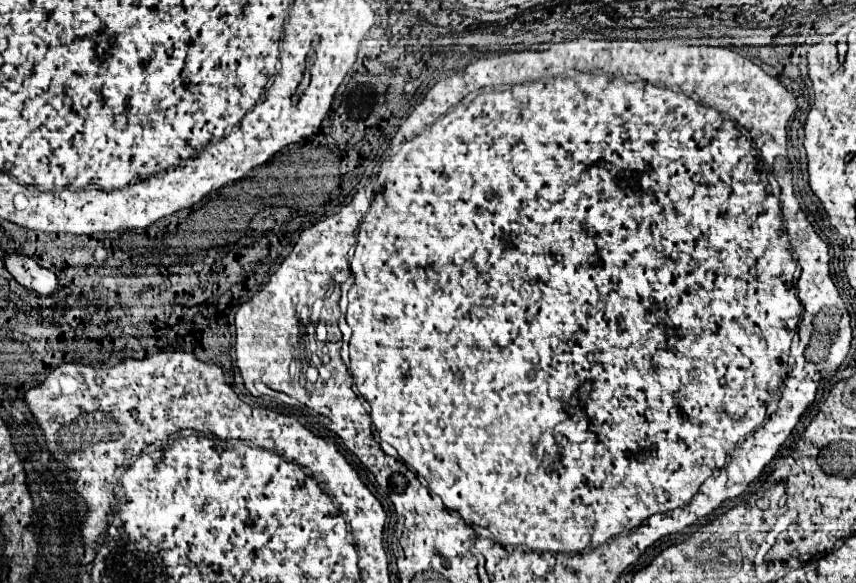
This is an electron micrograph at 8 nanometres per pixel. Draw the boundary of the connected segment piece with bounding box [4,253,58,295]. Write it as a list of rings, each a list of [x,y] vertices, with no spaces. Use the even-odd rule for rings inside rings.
[[[6,253],[4,267],[26,289],[32,289],[42,295],[50,295],[52,291],[58,289],[58,281],[54,279],[54,275],[22,253]]]

